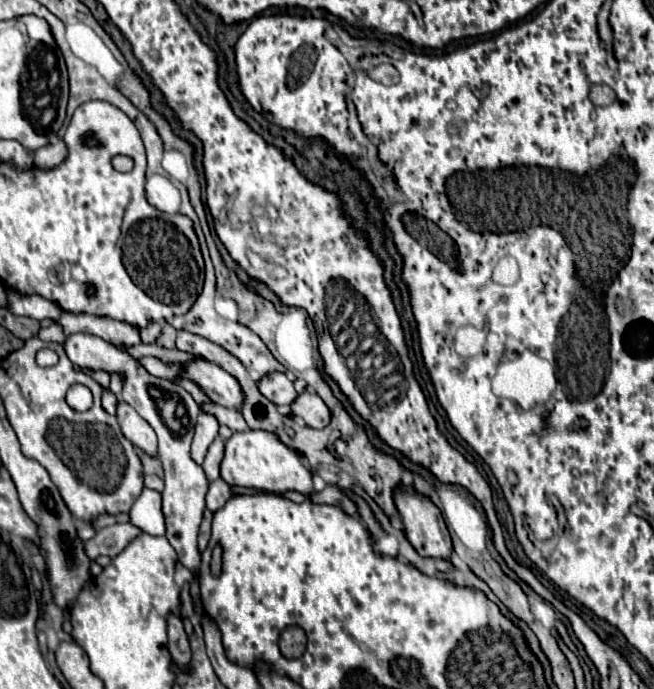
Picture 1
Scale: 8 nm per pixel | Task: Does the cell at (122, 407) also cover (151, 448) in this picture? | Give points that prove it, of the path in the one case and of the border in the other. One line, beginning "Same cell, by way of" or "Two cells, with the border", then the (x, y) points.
Same cell, by way of (126, 422)

